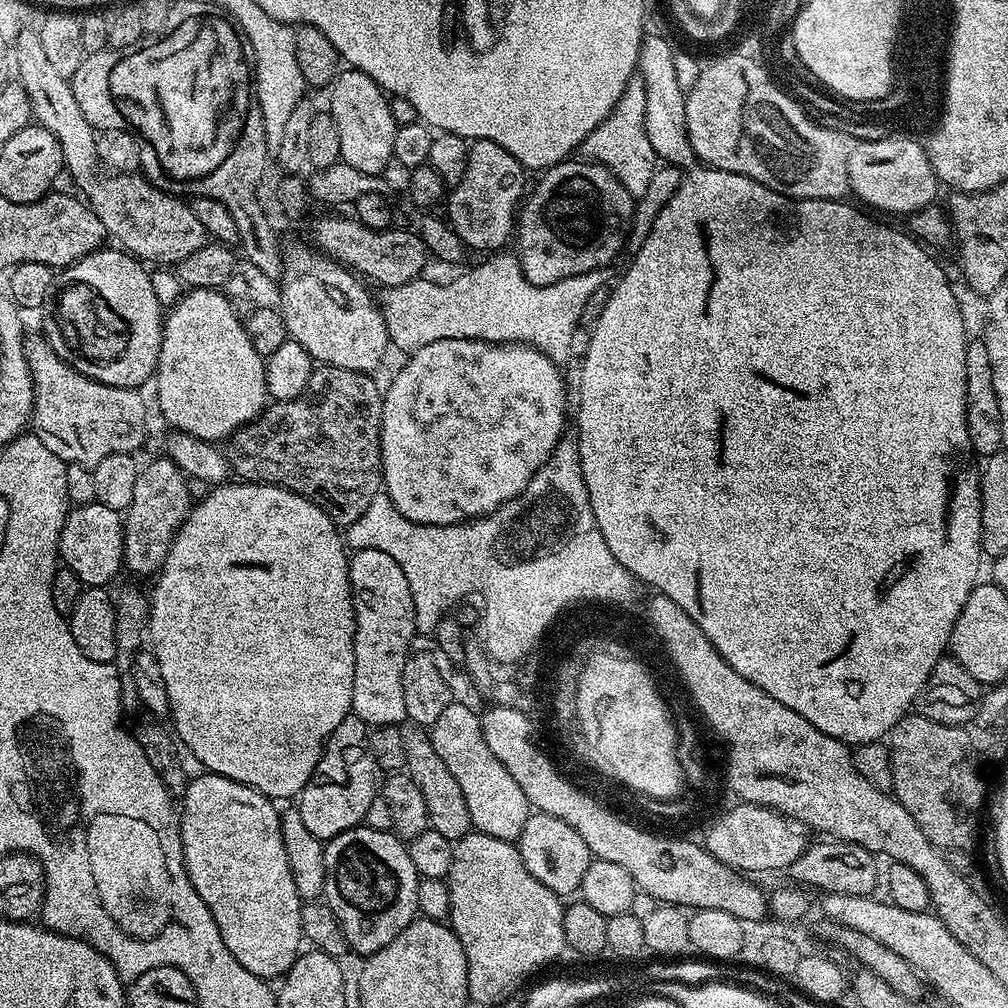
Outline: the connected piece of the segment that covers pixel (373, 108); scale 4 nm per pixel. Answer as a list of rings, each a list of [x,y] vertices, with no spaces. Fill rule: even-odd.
[[[348,68],[337,72],[328,94],[334,126],[338,126],[340,160],[354,166],[354,170],[362,170],[362,174],[381,175],[384,167],[393,163],[392,151],[398,129],[384,89],[376,85],[374,78],[362,74],[357,68]]]

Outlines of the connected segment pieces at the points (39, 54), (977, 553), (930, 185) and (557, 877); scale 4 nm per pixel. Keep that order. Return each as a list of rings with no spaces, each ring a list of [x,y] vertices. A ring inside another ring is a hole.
[[[24,36],[24,40],[20,40],[20,44],[24,44],[24,51],[20,54],[20,68],[24,68],[24,81],[27,81],[30,85],[28,86],[28,92],[31,93],[32,101],[36,106],[36,112],[39,112],[41,123],[40,127],[50,130],[50,134],[54,134],[54,138],[58,138],[58,146],[62,146],[62,158],[64,159],[64,166],[67,175],[72,175],[72,180],[81,188],[83,199],[86,201],[89,208],[94,210],[94,214],[98,214],[98,222],[102,222],[105,233],[109,237],[112,236],[117,245],[123,251],[139,258],[141,261],[149,262],[153,260],[153,265],[156,266],[174,266],[182,258],[188,257],[190,254],[194,254],[194,250],[198,250],[206,242],[206,233],[202,222],[198,222],[198,218],[192,213],[191,207],[181,197],[171,196],[169,192],[164,192],[160,188],[155,188],[154,185],[148,183],[144,179],[143,175],[140,174],[109,174],[107,171],[102,170],[102,165],[98,154],[96,153],[96,138],[97,133],[94,131],[91,124],[86,122],[86,118],[82,114],[82,110],[78,106],[78,98],[74,98],[74,90],[69,80],[62,78],[62,74],[57,74],[54,70],[50,70],[50,64],[46,59],[46,54],[43,53],[42,48],[36,48],[36,36]]]
[[[708,168],[704,174],[697,174],[694,182],[686,186],[680,184],[674,198],[662,206],[646,242],[635,249],[633,256],[636,257],[632,265],[625,270],[616,288],[611,289],[602,316],[590,328],[592,337],[584,352],[584,365],[580,368],[580,409],[576,412],[574,429],[580,445],[582,478],[590,494],[590,510],[594,510],[598,530],[602,530],[602,538],[606,538],[610,554],[614,554],[614,558],[618,558],[618,562],[622,562],[622,566],[626,566],[626,570],[630,570],[641,585],[649,584],[659,595],[670,598],[670,602],[678,602],[678,606],[682,606],[682,610],[694,618],[698,630],[710,638],[718,654],[722,654],[722,658],[726,658],[726,662],[734,666],[742,678],[766,690],[770,698],[778,698],[782,706],[790,706],[790,710],[802,714],[802,718],[818,726],[822,734],[830,734],[830,738],[841,740],[849,746],[876,742],[878,734],[886,734],[903,716],[909,715],[916,695],[924,689],[926,678],[930,678],[932,667],[949,651],[954,622],[958,622],[958,614],[962,614],[966,598],[970,598],[981,579],[982,561],[980,474],[966,426],[966,346],[970,336],[964,333],[964,316],[960,313],[956,292],[943,266],[932,257],[935,255],[925,245],[907,231],[887,228],[863,216],[859,212],[861,209],[856,208],[839,200],[793,200],[790,196],[783,196],[762,186],[762,182],[754,182],[754,178],[717,168]]]
[[[884,136],[851,145],[848,154],[848,187],[851,195],[880,212],[893,212],[901,218],[929,207],[936,196],[938,181],[925,145],[908,136]]]
[[[533,811],[529,815],[526,826],[522,826],[518,847],[526,870],[530,870],[530,874],[534,874],[542,886],[561,898],[567,898],[571,892],[579,893],[582,877],[594,859],[586,842],[582,842],[581,836],[571,826],[566,826],[562,818],[554,818],[545,812]]]

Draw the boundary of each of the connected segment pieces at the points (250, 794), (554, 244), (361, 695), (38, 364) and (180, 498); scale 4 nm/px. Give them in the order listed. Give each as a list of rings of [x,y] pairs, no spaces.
[[[210,771],[200,775],[204,776],[193,775],[189,779],[182,797],[184,809],[181,807],[178,812],[180,841],[188,877],[194,890],[198,890],[198,898],[206,902],[218,926],[218,934],[222,934],[226,950],[230,950],[230,954],[234,954],[234,958],[238,958],[238,962],[250,974],[265,982],[275,981],[291,970],[292,963],[302,951],[302,901],[298,890],[294,890],[294,878],[290,878],[286,846],[282,846],[280,812],[269,797],[242,782],[234,782]]]
[[[587,158],[576,159],[561,160],[552,168],[543,169],[539,173],[540,181],[533,188],[531,185],[518,209],[514,225],[514,255],[520,261],[522,274],[534,286],[550,286],[583,272],[607,269],[607,264],[619,254],[620,247],[625,247],[628,229],[632,227],[634,198],[626,186],[622,186],[606,165]]]
[[[358,548],[351,553],[348,573],[356,611],[352,712],[369,726],[403,725],[408,715],[406,694],[402,690],[402,670],[406,666],[412,637],[417,635],[410,582],[406,582],[402,566],[398,566],[390,554],[369,548]]]
[[[29,335],[24,353],[32,375],[31,431],[46,450],[65,462],[95,466],[110,454],[132,454],[144,444],[148,432],[148,412],[135,388],[100,384],[83,376],[58,358],[43,335]]]
[[[161,458],[141,467],[134,482],[134,498],[123,513],[124,547],[136,556],[137,563],[150,573],[160,571],[172,545],[176,531],[192,511],[194,496],[188,493],[189,477],[180,471],[173,460]]]

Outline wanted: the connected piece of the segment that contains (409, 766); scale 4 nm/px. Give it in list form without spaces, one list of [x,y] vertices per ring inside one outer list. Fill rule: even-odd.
[[[416,730],[413,736],[406,739],[406,762],[404,763],[406,774],[422,790],[422,798],[426,802],[428,811],[428,827],[438,830],[442,838],[450,841],[461,840],[467,832],[473,831],[470,822],[470,810],[466,807],[466,797],[462,794],[454,774],[450,774],[450,766],[442,762],[438,750],[434,750],[434,742],[431,735],[424,730]]]

